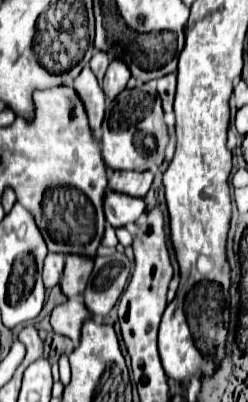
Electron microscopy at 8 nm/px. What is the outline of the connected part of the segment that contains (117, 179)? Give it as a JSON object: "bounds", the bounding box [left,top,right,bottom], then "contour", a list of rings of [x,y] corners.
{"bounds":[108,171,152,197],"contour":[[[114,171],[108,179],[108,187],[112,191],[130,195],[130,197],[144,197],[152,187],[152,173],[134,173],[134,171]]]}

